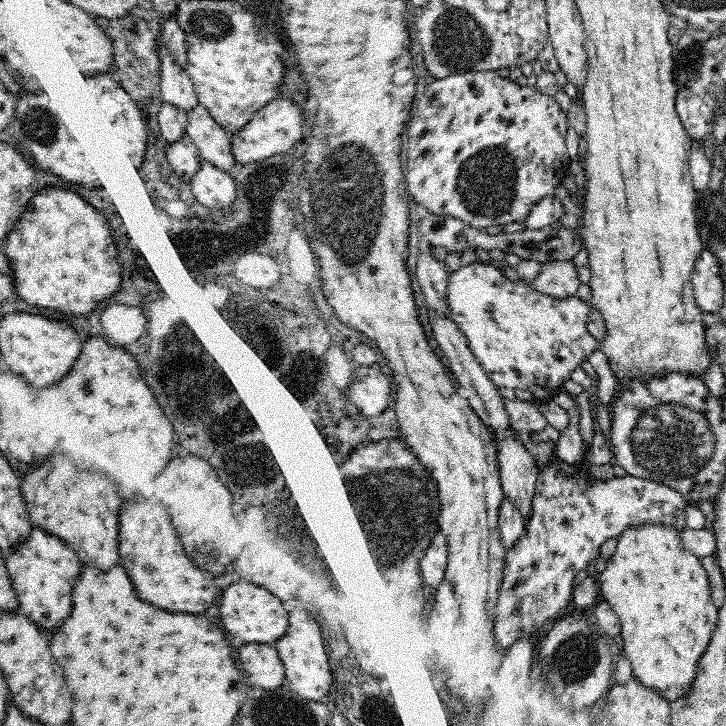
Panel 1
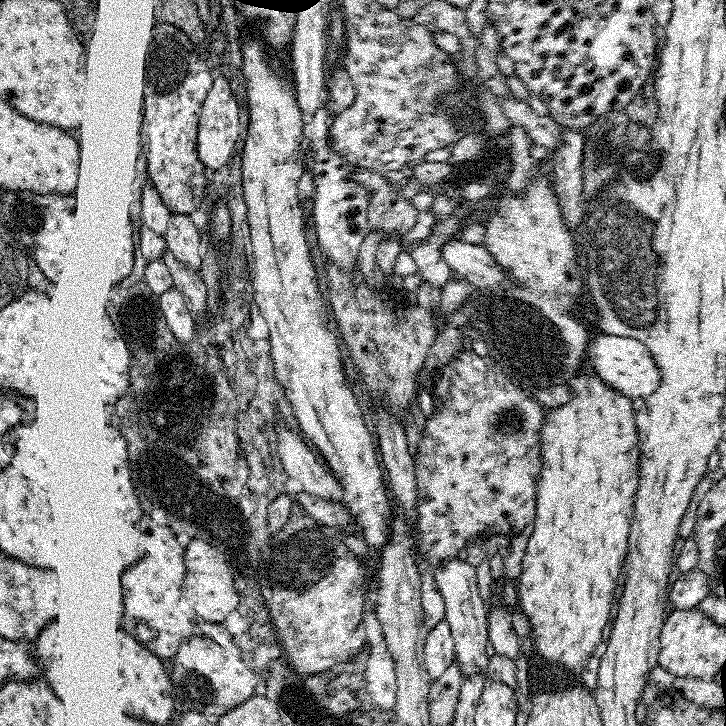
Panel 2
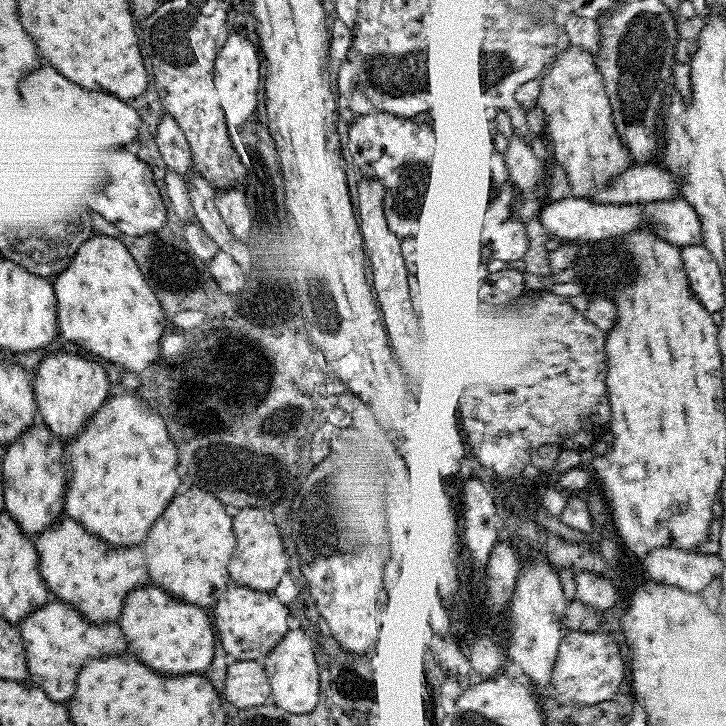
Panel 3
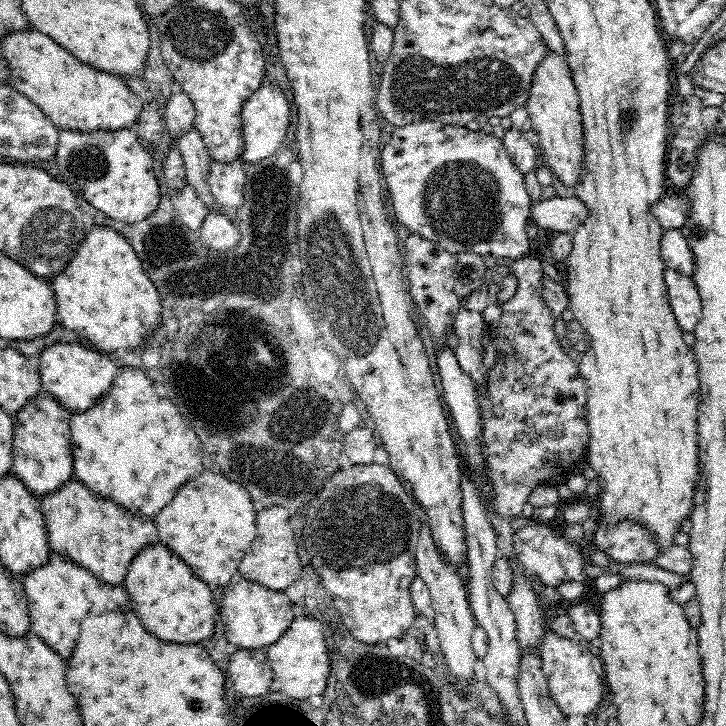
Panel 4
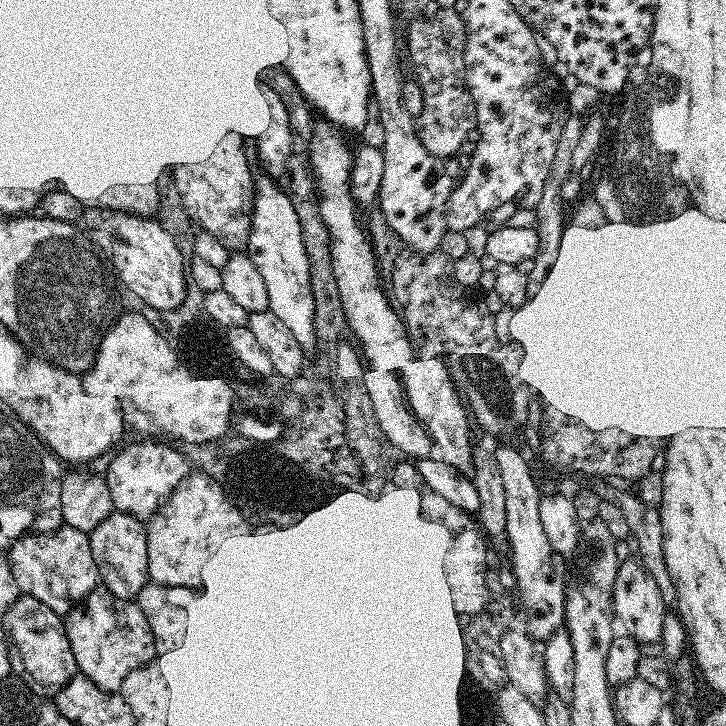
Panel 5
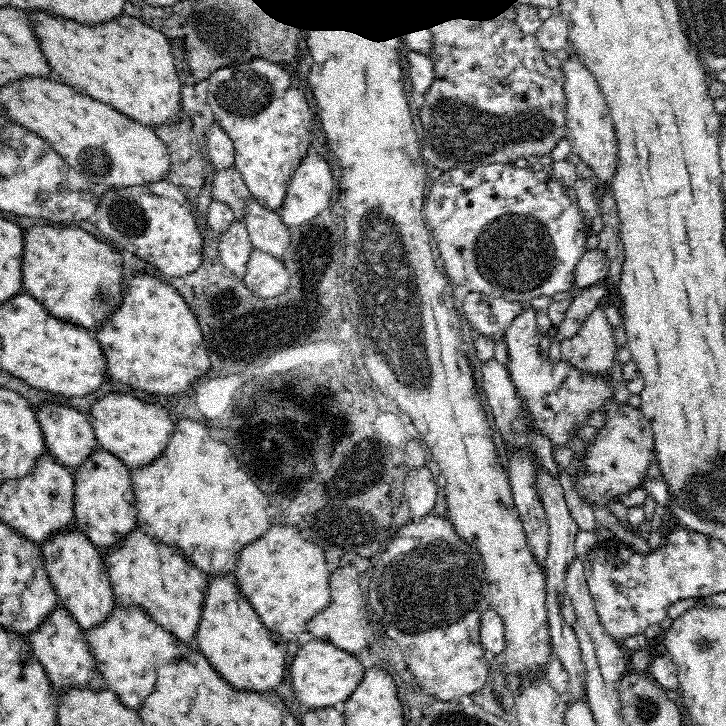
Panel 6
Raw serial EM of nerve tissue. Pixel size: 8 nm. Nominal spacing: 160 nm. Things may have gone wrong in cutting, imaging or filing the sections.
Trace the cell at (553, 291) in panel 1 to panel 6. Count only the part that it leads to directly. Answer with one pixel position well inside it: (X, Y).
(593, 350)

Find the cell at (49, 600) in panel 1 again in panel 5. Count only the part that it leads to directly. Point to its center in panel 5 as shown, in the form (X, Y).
(162, 702)

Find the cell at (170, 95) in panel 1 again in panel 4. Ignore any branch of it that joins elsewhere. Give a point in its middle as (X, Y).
(191, 146)

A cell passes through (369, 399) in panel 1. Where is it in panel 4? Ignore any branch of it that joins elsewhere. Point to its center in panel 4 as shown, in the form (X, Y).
(360, 446)

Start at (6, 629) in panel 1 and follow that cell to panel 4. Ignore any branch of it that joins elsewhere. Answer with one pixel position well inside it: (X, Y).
(51, 718)

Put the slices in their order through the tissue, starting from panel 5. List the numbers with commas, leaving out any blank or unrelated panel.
5, 2, 3, 4, 6, 1

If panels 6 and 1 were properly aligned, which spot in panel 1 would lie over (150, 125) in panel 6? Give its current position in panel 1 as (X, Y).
(109, 36)

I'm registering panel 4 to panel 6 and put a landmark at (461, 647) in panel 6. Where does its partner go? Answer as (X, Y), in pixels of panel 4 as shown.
(388, 594)

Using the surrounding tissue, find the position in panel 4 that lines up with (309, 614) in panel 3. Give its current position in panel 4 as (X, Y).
(321, 607)

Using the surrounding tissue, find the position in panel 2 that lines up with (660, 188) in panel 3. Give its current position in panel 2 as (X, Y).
(601, 283)

